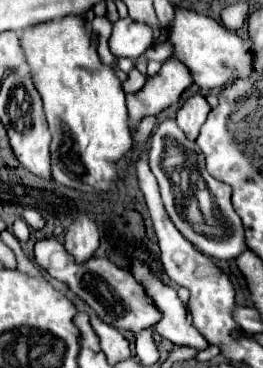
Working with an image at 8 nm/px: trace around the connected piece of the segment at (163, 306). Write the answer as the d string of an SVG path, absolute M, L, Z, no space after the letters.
M132 261L132 273L136 275L136 279L140 279L140 283L144 283L144 289L148 291L148 295L152 295L154 303L160 307L160 311L164 315L164 319L156 325L156 331L164 339L172 341L174 345L194 347L198 351L206 349L208 341L192 325L188 307L186 307L186 303L180 301L176 291L172 287L164 285L158 277L154 277L150 267L144 265L142 261Z

